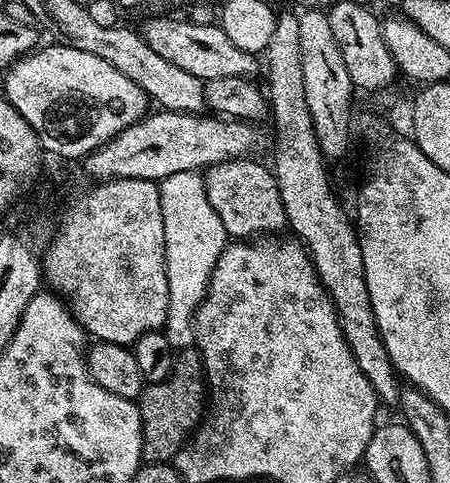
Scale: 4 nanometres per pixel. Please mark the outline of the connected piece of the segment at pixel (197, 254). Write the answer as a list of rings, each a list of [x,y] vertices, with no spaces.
[[[180,171],[160,182],[164,215],[164,247],[168,275],[168,315],[164,331],[177,351],[174,370],[168,379],[143,388],[136,404],[142,420],[142,456],[150,463],[170,463],[190,440],[204,416],[204,370],[194,345],[194,316],[206,294],[216,261],[225,251],[228,238],[220,215],[208,203],[206,178],[201,172]]]

